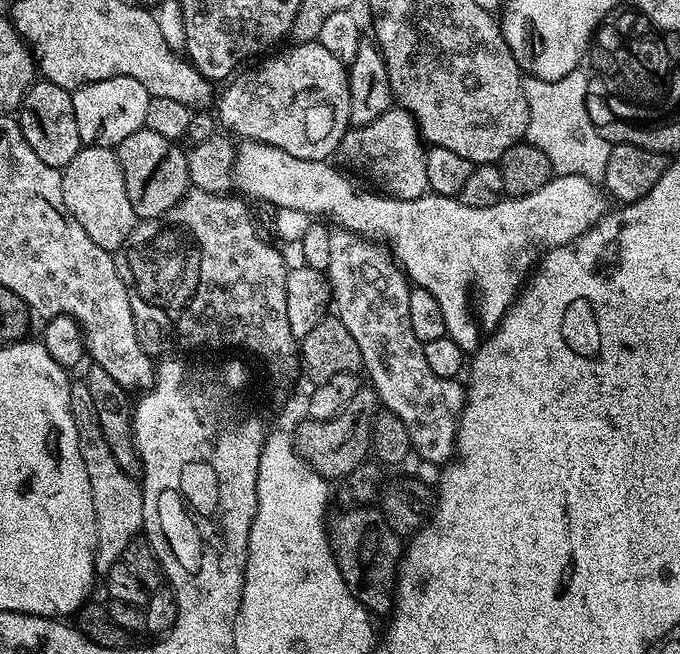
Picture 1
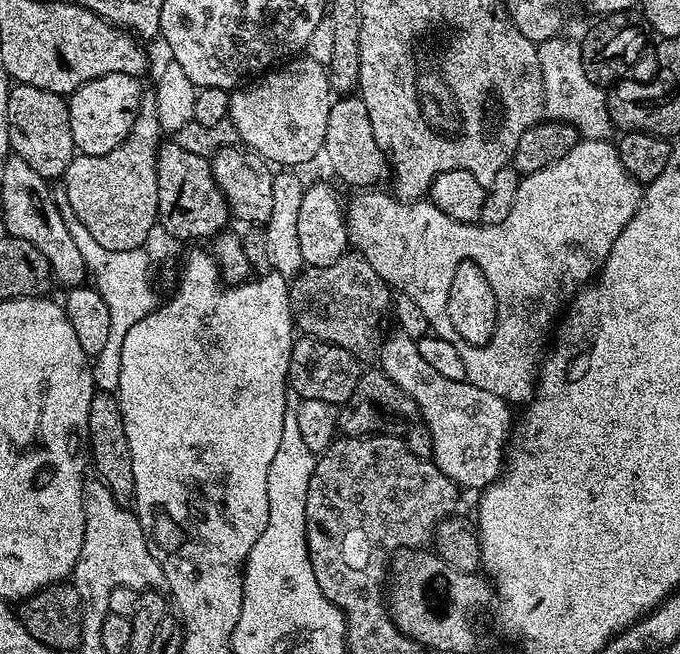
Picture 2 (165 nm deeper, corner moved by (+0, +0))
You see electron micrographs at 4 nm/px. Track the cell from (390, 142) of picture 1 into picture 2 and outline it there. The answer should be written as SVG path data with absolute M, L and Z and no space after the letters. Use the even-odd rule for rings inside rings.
M348 94L335 99L328 112L323 155L331 170L346 184L370 188L388 172L387 156L373 138L365 103L358 96Z

